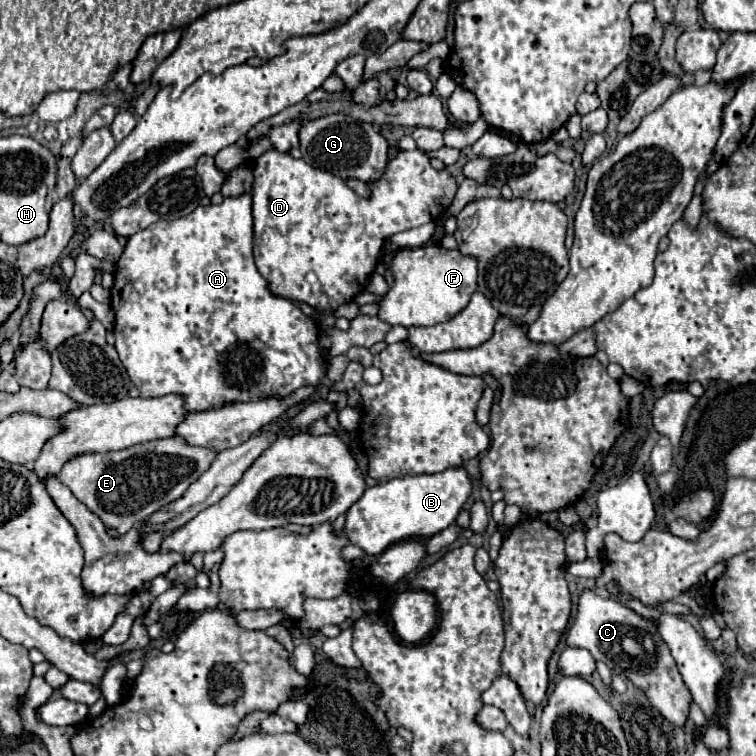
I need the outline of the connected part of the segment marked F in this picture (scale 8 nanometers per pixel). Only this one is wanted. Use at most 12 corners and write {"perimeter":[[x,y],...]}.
{"perimeter":[[442,245],[402,249],[378,317],[452,319],[476,287],[476,261]]}

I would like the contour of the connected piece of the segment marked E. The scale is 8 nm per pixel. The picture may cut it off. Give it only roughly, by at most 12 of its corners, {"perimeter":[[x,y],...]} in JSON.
{"perimeter":[[184,437],[74,455],[58,479],[128,533],[218,453]]}

